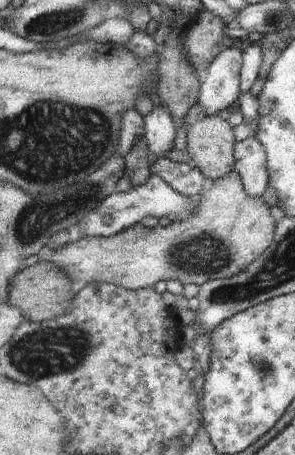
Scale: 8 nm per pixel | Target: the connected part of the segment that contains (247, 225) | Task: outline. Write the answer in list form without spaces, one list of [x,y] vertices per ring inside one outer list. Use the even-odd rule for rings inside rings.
[[[234,171],[229,177],[217,180],[213,188],[202,193],[201,208],[191,220],[174,221],[170,226],[157,228],[148,228],[140,223],[113,237],[84,237],[83,240],[72,241],[61,250],[53,250],[47,260],[65,268],[74,281],[109,282],[132,290],[155,287],[161,281],[170,280],[179,281],[183,286],[195,284],[203,287],[210,281],[238,276],[253,262],[257,262],[272,248],[273,240],[276,240],[277,226],[279,221],[275,222],[273,219],[271,207],[265,204],[263,198],[249,197],[239,172]]]

